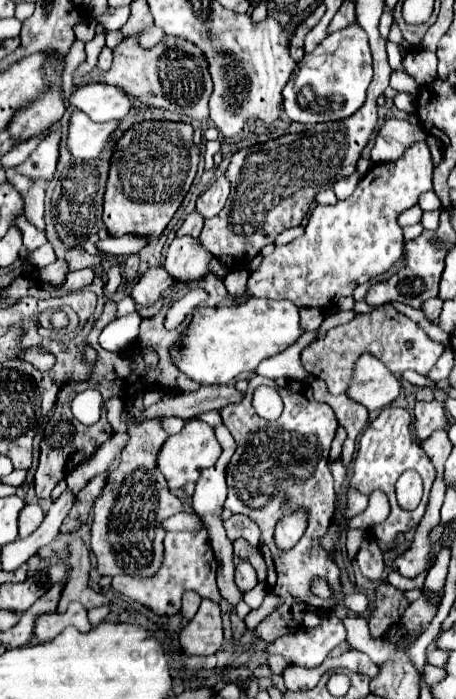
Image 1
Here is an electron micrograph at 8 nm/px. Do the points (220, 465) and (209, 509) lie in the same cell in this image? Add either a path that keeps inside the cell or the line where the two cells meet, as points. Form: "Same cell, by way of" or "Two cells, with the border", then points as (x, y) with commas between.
Same cell, by way of (218, 474)

